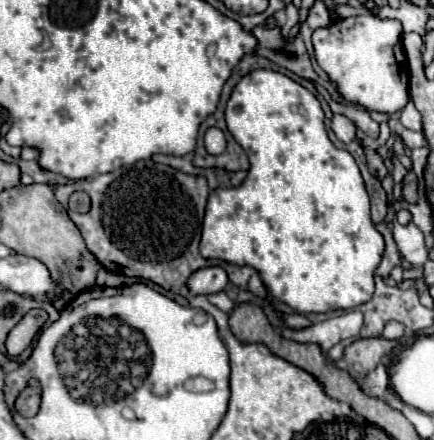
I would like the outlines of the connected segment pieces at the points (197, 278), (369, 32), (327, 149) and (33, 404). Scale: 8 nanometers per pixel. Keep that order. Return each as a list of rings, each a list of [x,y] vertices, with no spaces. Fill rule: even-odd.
[[[204,267],[204,269],[198,269],[194,275],[190,275],[188,279],[188,287],[192,289],[192,293],[204,293],[204,295],[210,295],[210,293],[218,293],[226,287],[228,283],[228,275],[222,267]]]
[[[372,13],[340,19],[330,27],[316,29],[312,35],[318,65],[334,81],[342,97],[368,111],[396,113],[408,103],[406,97],[406,55],[400,49],[402,25],[380,19]]]
[[[258,69],[258,71],[252,71],[246,77],[242,77],[242,81],[234,87],[234,91],[228,99],[228,105],[226,105],[226,123],[228,123],[228,129],[234,135],[234,139],[248,153],[250,169],[248,169],[246,179],[238,187],[210,191],[208,205],[206,205],[208,217],[204,217],[204,225],[202,225],[200,253],[210,259],[222,259],[228,263],[254,267],[260,273],[264,285],[274,295],[274,299],[280,299],[286,305],[292,305],[292,309],[296,313],[324,313],[324,311],[332,311],[332,309],[352,309],[358,303],[366,303],[366,299],[370,299],[370,295],[374,293],[374,271],[382,261],[386,245],[384,245],[382,233],[376,229],[376,225],[370,219],[370,199],[368,199],[360,169],[348,151],[336,149],[334,143],[328,139],[326,129],[324,129],[324,111],[322,111],[316,95],[312,95],[300,83],[292,81],[290,77],[286,77],[282,73]]]
[[[30,381],[26,391],[20,393],[20,399],[16,399],[16,411],[24,417],[34,417],[40,409],[40,385],[36,381]]]

